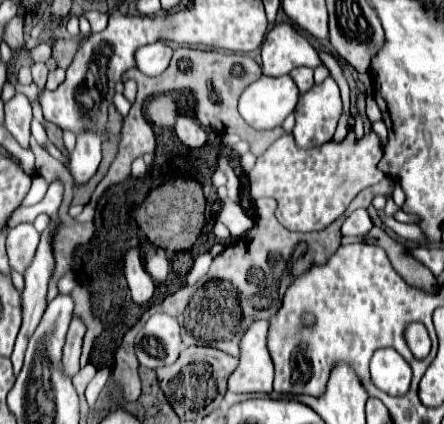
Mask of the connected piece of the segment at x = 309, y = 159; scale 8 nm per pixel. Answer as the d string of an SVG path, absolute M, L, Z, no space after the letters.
M349 132L347 138L339 144L327 142L317 148L301 150L291 134L283 134L275 140L261 156L253 170L247 174L249 178L249 196L251 198L275 198L277 220L295 232L315 232L329 226L335 218L339 218L349 202L367 186L373 186L385 178L385 174L377 168L383 156L379 138L375 132L363 136L355 142L355 134Z

